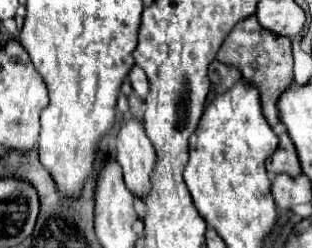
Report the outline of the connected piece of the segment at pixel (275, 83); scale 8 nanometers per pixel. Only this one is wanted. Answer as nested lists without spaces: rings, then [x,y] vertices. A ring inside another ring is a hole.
[[[255,16],[241,20],[231,34],[225,38],[221,50],[219,50],[219,60],[223,64],[231,64],[241,70],[243,78],[249,84],[255,84],[261,90],[261,106],[263,106],[263,116],[271,126],[279,124],[279,112],[277,112],[277,100],[279,96],[291,86],[293,82],[293,54],[291,54],[291,40],[275,36],[267,30],[261,28]]]

